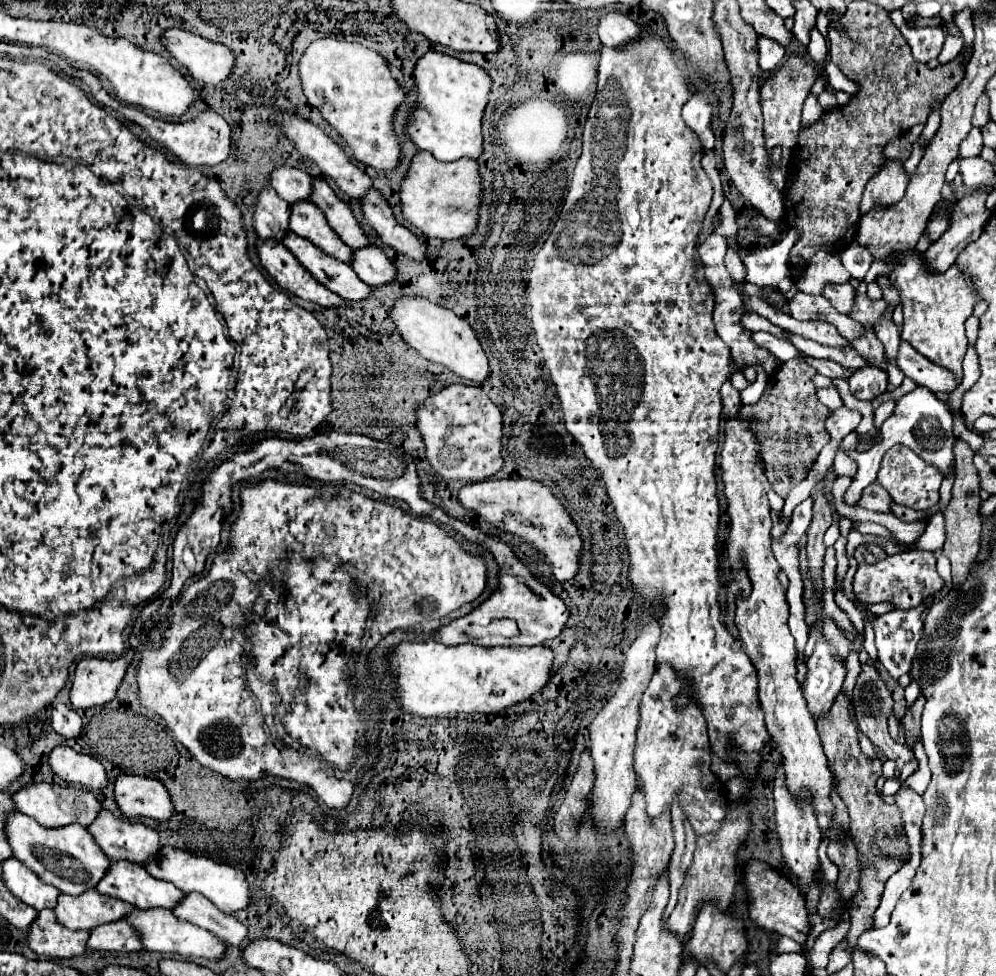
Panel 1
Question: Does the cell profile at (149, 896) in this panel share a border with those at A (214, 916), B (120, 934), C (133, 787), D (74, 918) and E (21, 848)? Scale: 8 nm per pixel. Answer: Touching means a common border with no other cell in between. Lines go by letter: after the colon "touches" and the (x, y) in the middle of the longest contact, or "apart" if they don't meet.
A: touches (180, 903)
B: apart
C: apart
D: touches (115, 898)
E: touches (104, 875)

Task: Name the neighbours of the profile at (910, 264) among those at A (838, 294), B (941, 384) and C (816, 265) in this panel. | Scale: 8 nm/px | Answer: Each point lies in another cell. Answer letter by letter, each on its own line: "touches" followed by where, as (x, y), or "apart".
A: apart
B: touches (931, 361)
C: apart

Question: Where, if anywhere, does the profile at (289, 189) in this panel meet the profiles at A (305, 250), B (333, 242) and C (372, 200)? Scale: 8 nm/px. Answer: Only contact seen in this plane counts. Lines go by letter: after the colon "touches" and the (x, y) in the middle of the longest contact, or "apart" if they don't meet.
A: apart
B: touches (299, 201)
C: apart

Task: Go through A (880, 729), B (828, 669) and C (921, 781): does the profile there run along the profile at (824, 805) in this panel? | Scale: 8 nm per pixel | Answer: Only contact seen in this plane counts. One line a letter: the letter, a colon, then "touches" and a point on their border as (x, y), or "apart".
A: apart
B: touches (806, 705)
C: apart

